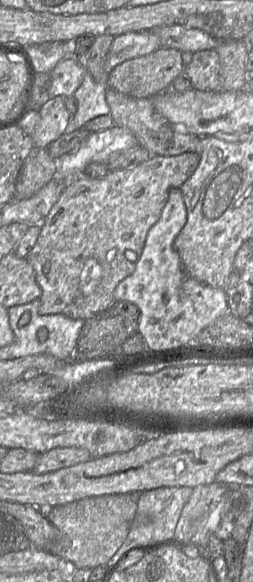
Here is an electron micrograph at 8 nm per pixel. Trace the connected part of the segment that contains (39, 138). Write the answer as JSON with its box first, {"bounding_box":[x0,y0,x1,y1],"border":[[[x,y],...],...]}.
{"bounding_box":[32,96,70,148],"border":[[[62,96],[51,97],[40,109],[40,122],[36,126],[32,140],[35,147],[47,148],[65,133],[70,114]]]}

